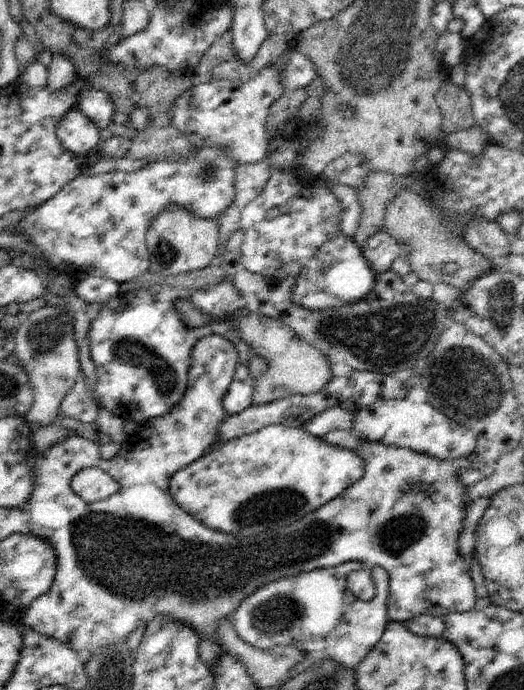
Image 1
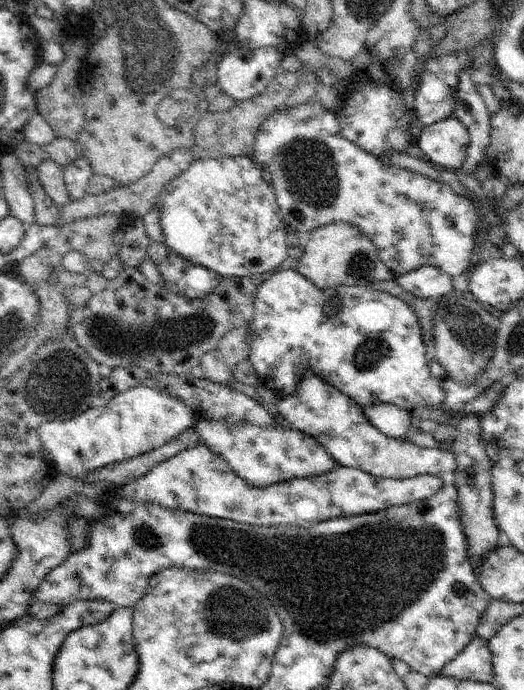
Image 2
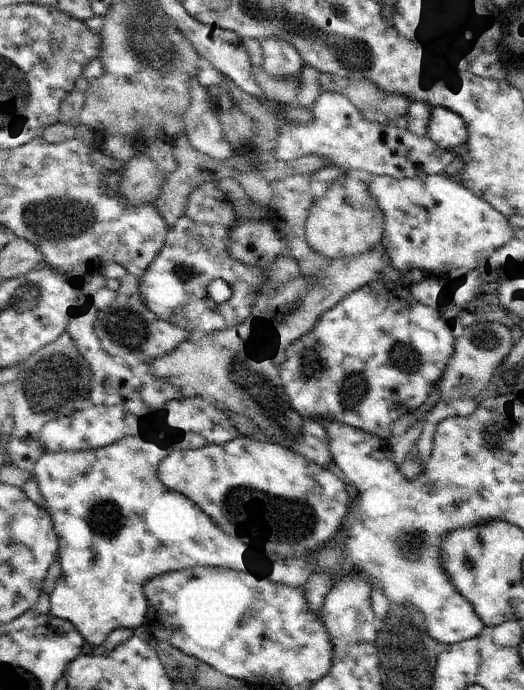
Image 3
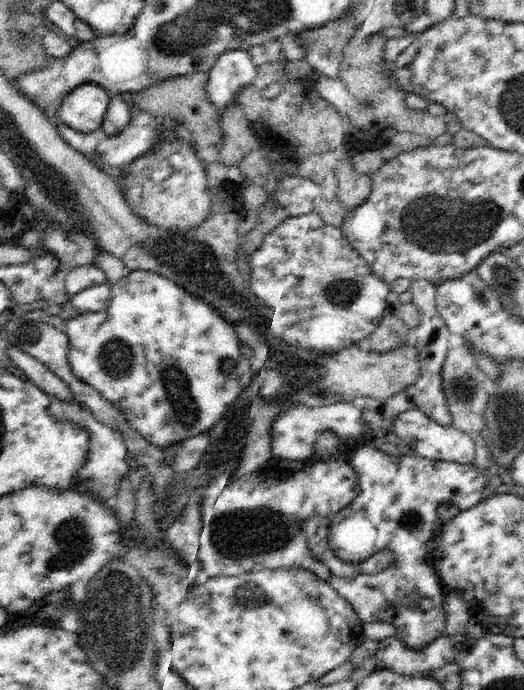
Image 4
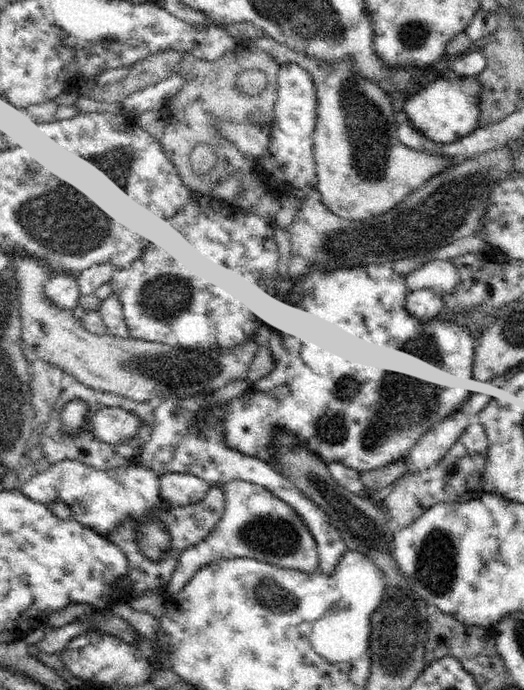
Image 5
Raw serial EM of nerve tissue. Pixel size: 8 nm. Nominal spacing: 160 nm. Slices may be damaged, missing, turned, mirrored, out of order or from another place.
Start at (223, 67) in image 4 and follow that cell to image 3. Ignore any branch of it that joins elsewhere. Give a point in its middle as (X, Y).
(281, 61)

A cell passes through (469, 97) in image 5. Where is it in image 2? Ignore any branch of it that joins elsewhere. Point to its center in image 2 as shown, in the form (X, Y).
(445, 143)

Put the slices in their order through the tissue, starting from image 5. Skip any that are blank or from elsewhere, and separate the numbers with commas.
5, 4, 3, 1, 2

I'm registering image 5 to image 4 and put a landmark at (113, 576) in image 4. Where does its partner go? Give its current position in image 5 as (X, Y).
(400, 605)

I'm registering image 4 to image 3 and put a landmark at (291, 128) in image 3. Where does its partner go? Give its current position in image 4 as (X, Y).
(232, 120)

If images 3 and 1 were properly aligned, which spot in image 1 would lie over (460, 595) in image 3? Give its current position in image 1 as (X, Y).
(63, 595)

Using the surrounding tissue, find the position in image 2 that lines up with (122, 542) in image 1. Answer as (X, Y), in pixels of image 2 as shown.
(401, 542)

